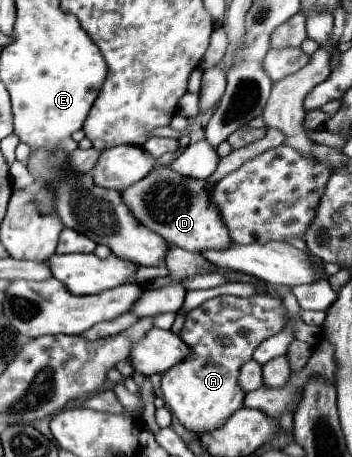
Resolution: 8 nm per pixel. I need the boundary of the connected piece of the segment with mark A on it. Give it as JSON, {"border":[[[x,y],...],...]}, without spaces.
{"border":[[[270,295],[216,297],[186,315],[180,337],[190,347],[190,357],[168,369],[162,377],[162,397],[166,407],[184,429],[202,437],[222,427],[228,417],[242,407],[244,391],[238,387],[238,373],[252,359],[254,349],[268,337],[284,329],[288,311]]]}

